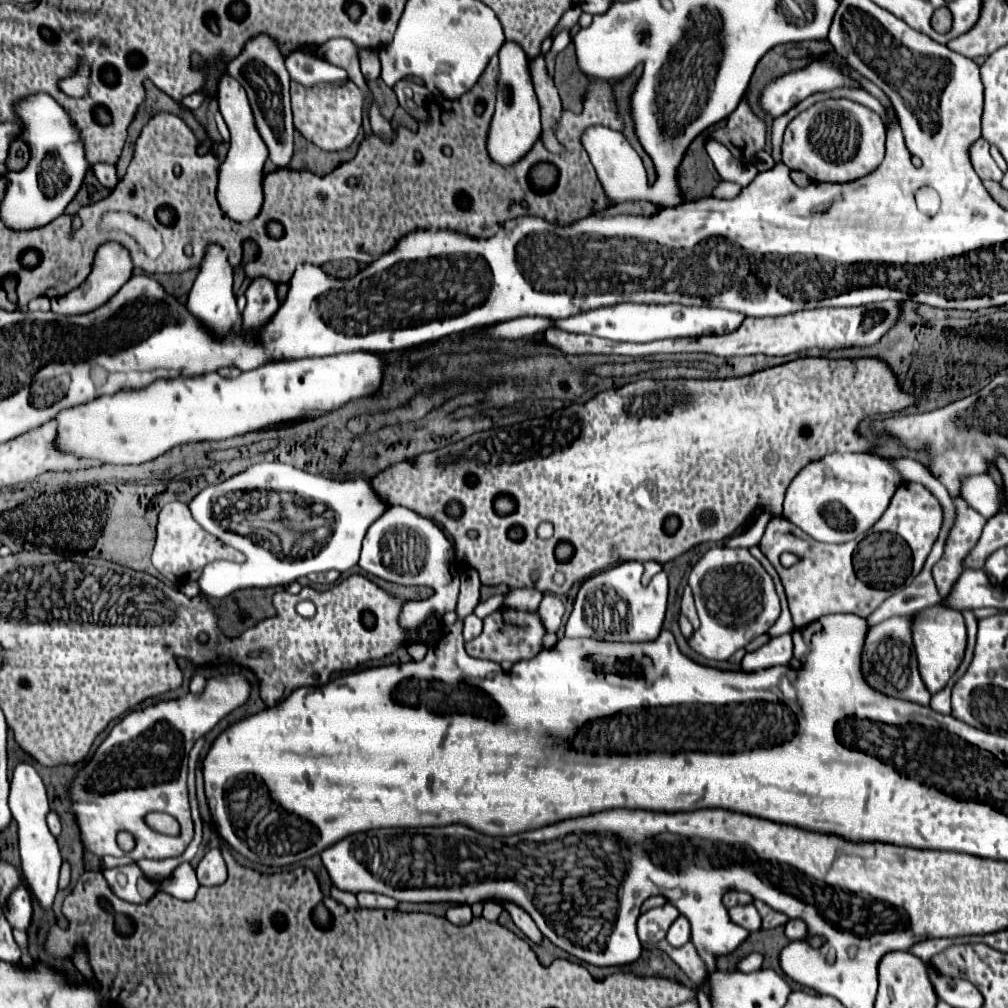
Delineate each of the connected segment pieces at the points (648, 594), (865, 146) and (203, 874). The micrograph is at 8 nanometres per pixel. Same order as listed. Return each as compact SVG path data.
M622 562L612 570L596 574L588 578L574 602L574 610L566 622L568 638L596 638L604 642L652 642L662 632L662 622L666 614L666 598L668 598L668 578L664 572L656 574L648 586L640 584L640 576L644 574L644 566L640 562Z
M846 98L816 102L788 124L782 160L790 170L800 170L814 182L852 182L868 176L882 164L884 124L872 110Z
M218 848L210 850L198 864L196 868L198 882L201 886L220 886L226 882L226 864Z

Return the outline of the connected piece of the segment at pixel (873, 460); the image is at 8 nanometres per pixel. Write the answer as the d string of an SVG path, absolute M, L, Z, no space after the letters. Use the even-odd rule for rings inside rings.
M828 454L820 462L812 462L806 468L800 470L800 474L792 480L786 500L784 500L784 512L782 516L796 524L800 530L804 530L810 538L826 544L844 544L858 534L872 528L878 518L884 514L884 510L890 504L890 498L894 496L896 488L902 484L900 474L880 456L872 454Z

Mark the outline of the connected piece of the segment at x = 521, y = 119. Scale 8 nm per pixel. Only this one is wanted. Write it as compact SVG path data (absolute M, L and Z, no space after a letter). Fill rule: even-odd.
M504 42L498 52L498 58L500 58L500 70L498 70L498 86L496 86L496 112L490 122L486 146L492 162L501 166L511 166L526 152L532 150L532 146L542 134L540 106L532 86L530 58L528 54L524 54L524 50L520 50L520 44Z

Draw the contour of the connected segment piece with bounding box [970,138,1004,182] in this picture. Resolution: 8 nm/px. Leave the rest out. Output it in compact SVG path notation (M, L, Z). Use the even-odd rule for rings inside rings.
M980 138L980 140L972 146L970 154L972 154L974 170L978 172L978 176L980 176L982 180L996 180L996 182L1000 182L1002 176L1004 176L1004 172L1002 172L1002 170L996 166L996 162L992 160L988 148L990 148L990 144L988 144L984 138Z

